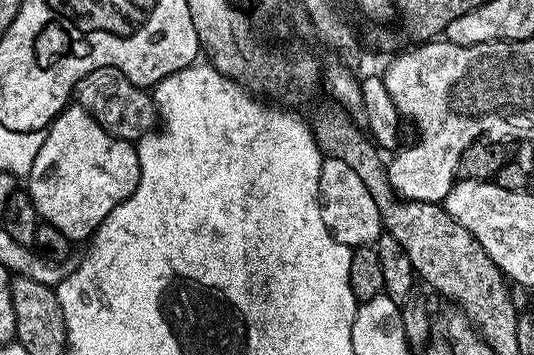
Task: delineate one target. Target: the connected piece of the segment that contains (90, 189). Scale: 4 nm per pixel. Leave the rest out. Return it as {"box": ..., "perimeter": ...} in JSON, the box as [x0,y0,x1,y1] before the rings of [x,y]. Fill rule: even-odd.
{"box":[26,102,140,242],"perimeter":[[[78,102],[69,103],[47,125],[46,142],[26,177],[26,191],[41,221],[56,227],[71,242],[87,241],[100,223],[138,186],[140,163],[136,144],[110,136]]]}

